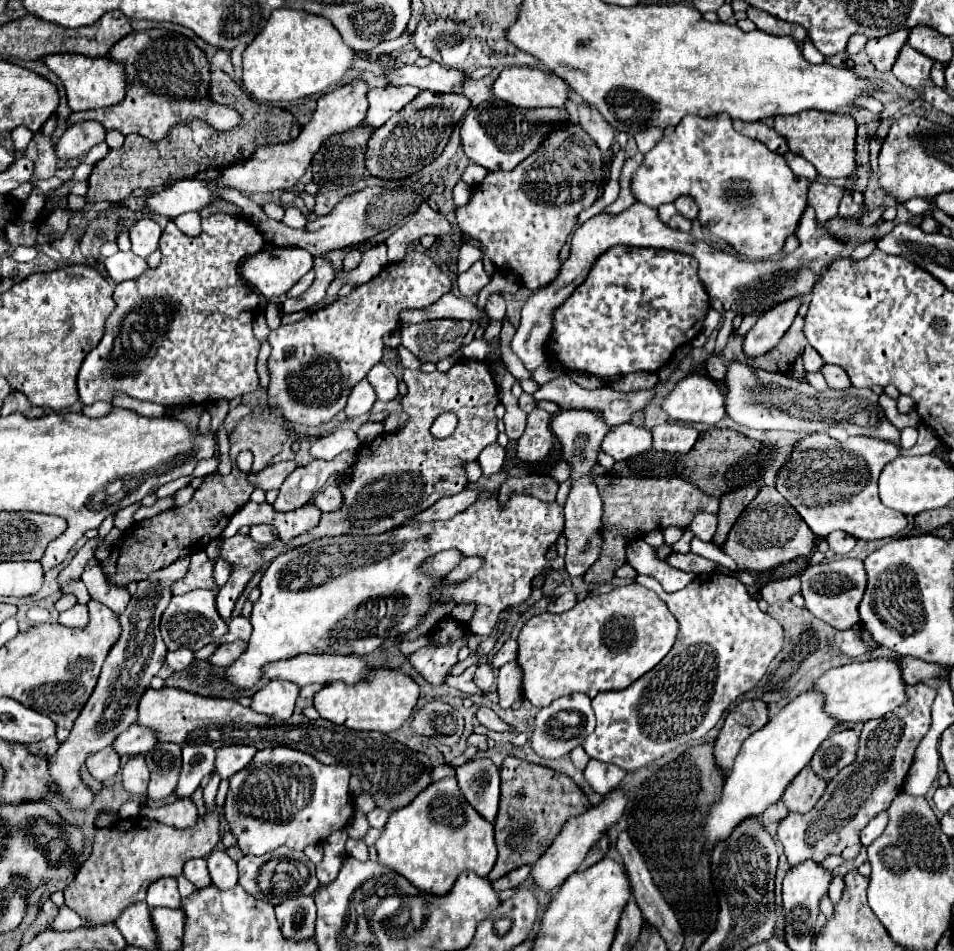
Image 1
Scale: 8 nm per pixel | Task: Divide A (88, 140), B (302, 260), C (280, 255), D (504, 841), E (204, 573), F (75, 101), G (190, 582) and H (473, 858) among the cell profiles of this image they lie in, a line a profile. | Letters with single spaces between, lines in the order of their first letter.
A
B C
D
E G
F
H

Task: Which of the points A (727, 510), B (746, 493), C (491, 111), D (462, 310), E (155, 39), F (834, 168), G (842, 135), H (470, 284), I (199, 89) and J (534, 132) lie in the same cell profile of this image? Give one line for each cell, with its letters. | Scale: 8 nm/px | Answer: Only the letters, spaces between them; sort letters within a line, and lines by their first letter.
A B
C J
D
E I
F G
H

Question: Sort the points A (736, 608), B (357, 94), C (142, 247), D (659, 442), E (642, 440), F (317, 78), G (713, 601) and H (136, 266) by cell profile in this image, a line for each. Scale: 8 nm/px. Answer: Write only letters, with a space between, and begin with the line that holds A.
A G
B
C
D
E
F
H

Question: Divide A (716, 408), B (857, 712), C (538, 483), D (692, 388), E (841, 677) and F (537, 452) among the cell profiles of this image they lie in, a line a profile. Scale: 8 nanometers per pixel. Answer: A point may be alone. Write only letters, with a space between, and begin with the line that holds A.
A D
B E
C
F

